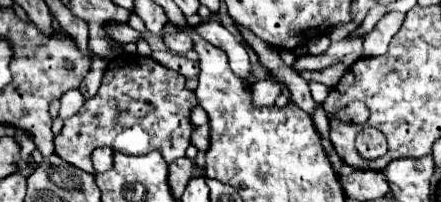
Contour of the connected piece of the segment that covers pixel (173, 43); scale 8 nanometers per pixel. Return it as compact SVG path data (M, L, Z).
M171 33L171 35L165 35L163 37L163 43L169 51L175 51L175 53L185 53L189 49L193 49L193 41L189 41L189 37L185 33Z

